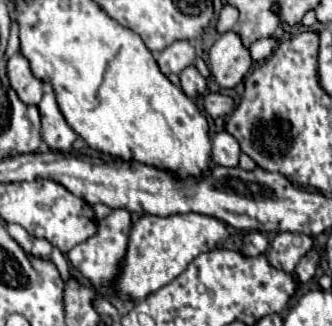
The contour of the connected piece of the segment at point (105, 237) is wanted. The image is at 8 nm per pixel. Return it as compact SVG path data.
M114 209L110 211L108 217L98 221L98 231L96 235L92 235L88 241L76 245L70 253L68 259L70 263L86 277L90 279L94 285L106 287L110 291L112 281L116 279L118 271L120 271L120 261L124 259L126 253L126 245L128 245L128 233L132 227L132 215L126 209Z

